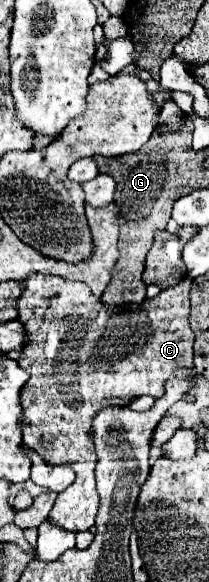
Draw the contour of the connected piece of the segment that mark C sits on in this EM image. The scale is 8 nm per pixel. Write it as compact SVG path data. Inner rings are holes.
M33 274L25 280L23 294L17 302L19 320L25 324L29 346L33 352L25 352L25 360L19 360L21 368L31 374L29 382L21 390L23 406L23 444L33 448L47 464L63 464L75 470L76 481L59 493L51 520L71 532L85 532L95 524L99 496L95 490L95 448L89 436L93 416L107 406L127 406L137 396L149 394L153 398L163 396L163 384L169 374L189 374L193 370L193 330L189 328L189 290L191 278L181 280L177 286L161 290L153 300L145 300L139 306L107 306L85 284L67 282L59 276Z

